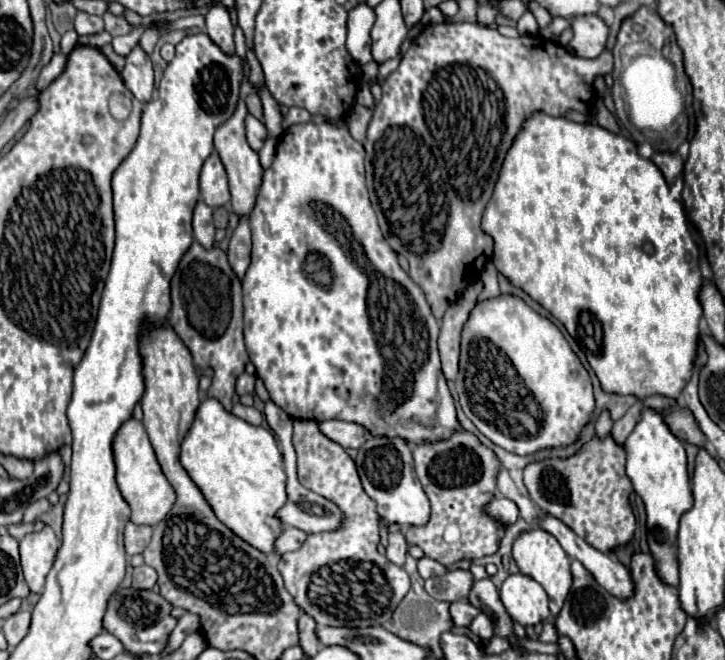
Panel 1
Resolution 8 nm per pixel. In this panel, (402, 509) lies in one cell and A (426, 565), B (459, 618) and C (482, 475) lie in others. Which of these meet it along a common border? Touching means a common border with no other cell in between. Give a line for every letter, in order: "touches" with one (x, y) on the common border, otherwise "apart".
A: apart
B: apart
C: touches (422, 489)

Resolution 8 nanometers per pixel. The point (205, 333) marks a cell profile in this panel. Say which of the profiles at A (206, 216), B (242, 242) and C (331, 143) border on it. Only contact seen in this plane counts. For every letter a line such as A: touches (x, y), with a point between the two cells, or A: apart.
A: touches (202, 245)
B: touches (231, 267)
C: touches (243, 323)

